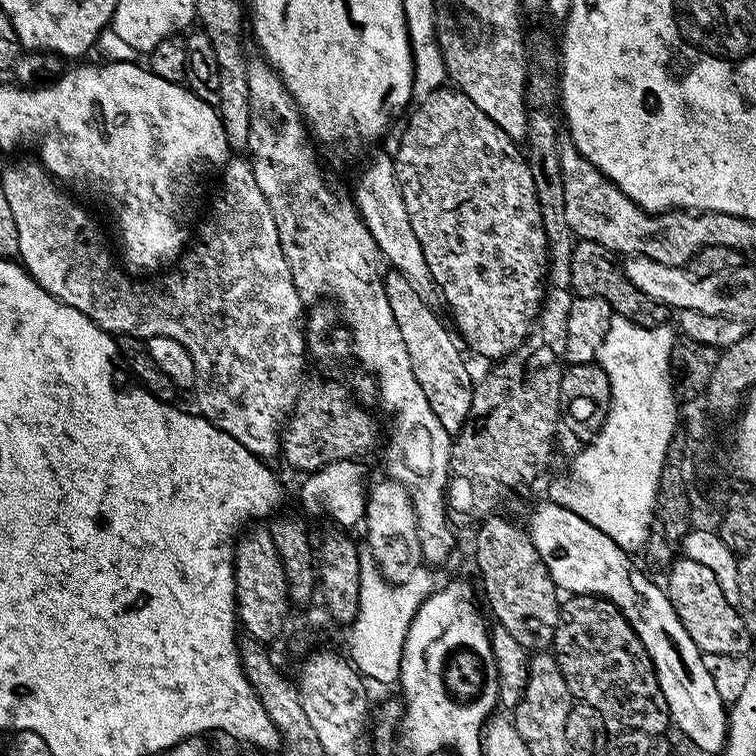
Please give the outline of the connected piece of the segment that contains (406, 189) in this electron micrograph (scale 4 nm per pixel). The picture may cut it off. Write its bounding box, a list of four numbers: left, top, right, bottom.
[394,86,548,362]

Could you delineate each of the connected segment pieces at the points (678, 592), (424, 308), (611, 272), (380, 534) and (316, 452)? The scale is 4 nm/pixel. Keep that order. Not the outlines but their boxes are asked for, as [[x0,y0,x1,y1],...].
[[666,558,754,656],[383,271,474,434],[570,239,670,328],[362,478,422,584],[280,380,377,474]]

